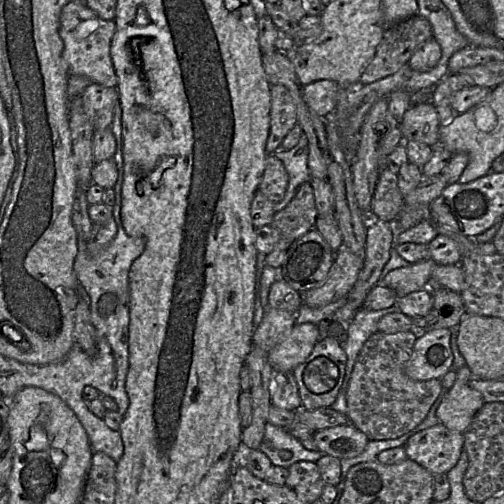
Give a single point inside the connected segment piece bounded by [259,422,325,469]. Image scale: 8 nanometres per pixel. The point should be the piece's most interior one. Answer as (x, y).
(282, 449)

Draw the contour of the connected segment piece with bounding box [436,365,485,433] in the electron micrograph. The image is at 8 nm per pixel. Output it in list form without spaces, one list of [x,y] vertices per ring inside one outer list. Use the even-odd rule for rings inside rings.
[[[465,365],[455,372],[457,379],[446,391],[436,415],[438,422],[448,429],[464,433],[485,402],[481,393],[468,385],[469,380],[476,379],[469,367]]]

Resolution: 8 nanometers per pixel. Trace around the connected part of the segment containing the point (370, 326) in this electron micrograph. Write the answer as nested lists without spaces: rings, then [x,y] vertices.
[[[397,305],[382,310],[372,311],[361,307],[355,313],[353,319],[346,324],[346,336],[341,342],[342,348],[347,356],[345,367],[345,376],[340,387],[338,396],[331,408],[346,414],[347,401],[346,392],[350,380],[350,376],[356,361],[356,358],[366,340],[376,332],[378,332],[379,320],[389,314],[398,311]]]

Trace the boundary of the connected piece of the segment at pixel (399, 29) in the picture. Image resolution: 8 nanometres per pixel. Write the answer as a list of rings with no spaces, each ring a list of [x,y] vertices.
[[[418,14],[388,27],[374,58],[360,77],[360,84],[371,84],[396,73],[409,63],[416,49],[432,37],[430,22]]]

